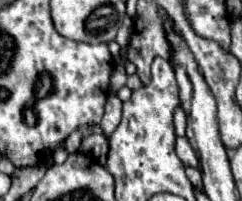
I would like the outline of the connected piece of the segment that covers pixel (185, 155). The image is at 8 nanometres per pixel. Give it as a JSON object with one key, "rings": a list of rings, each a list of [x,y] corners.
{"rings":[[[176,138],[176,154],[178,158],[184,162],[184,166],[192,166],[196,168],[196,152],[192,150],[192,146],[188,144],[186,138]]]}

